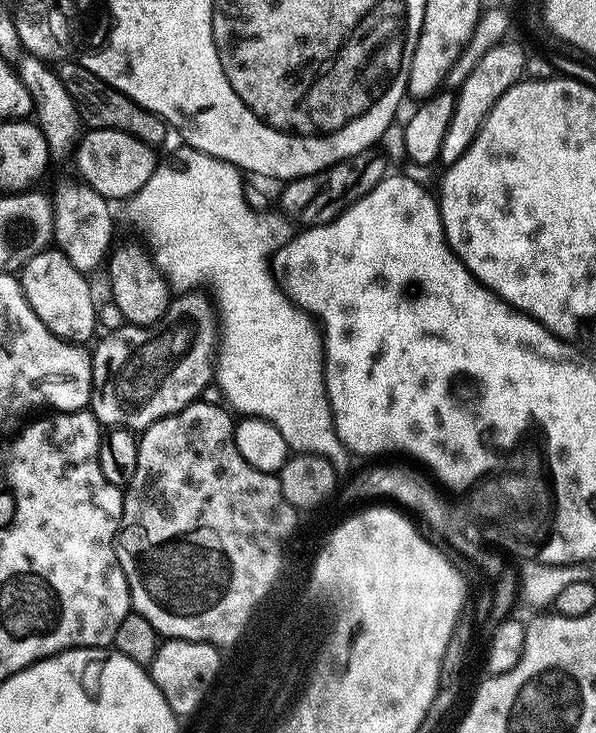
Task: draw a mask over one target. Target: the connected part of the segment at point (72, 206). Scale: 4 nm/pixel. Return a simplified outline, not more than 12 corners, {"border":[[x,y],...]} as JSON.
{"border":[[82,182],[51,197],[52,239],[74,270],[105,267],[112,208]]}

